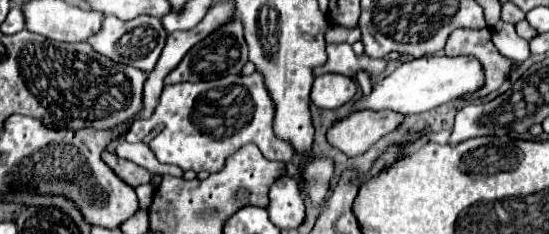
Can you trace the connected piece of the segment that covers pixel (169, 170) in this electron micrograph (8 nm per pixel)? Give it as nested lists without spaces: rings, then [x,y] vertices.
[[[121,140],[117,144],[117,154],[121,158],[127,158],[143,168],[147,168],[151,174],[171,174],[171,176],[183,176],[183,170],[179,170],[179,166],[173,164],[159,164],[159,160],[155,158],[155,154],[149,150],[147,144],[129,144],[125,140]]]

